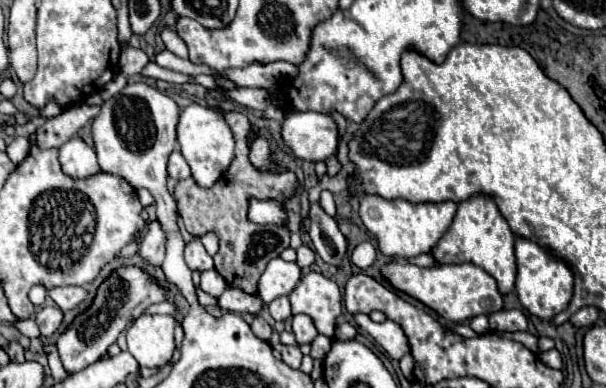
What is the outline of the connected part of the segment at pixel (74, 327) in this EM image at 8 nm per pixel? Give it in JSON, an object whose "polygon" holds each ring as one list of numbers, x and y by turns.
{"polygon":[[121,266,113,270,97,288,97,294,91,302,91,306,77,314,75,320,69,324,69,328,57,338,57,350,63,362,63,368,67,372,83,370,85,366,99,360,107,348,117,342,117,336,121,330,129,326,137,316,141,316,151,304,165,302,167,294,159,282,155,282,147,272,143,272,137,266]]}

